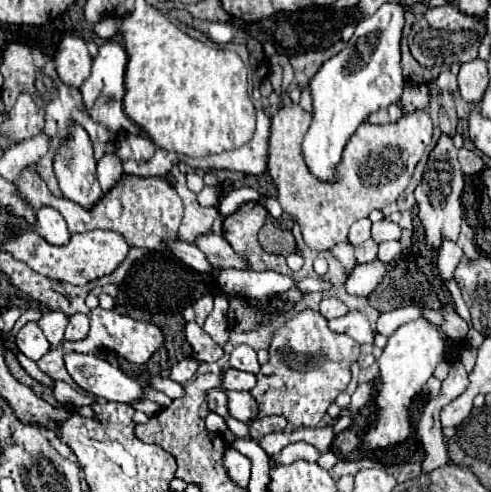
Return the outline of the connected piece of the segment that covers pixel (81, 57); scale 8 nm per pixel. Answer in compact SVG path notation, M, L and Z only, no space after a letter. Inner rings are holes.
M72 35L64 37L54 55L54 65L60 79L68 87L78 89L88 79L92 67L92 59L88 55L86 43L80 37L72 37Z

